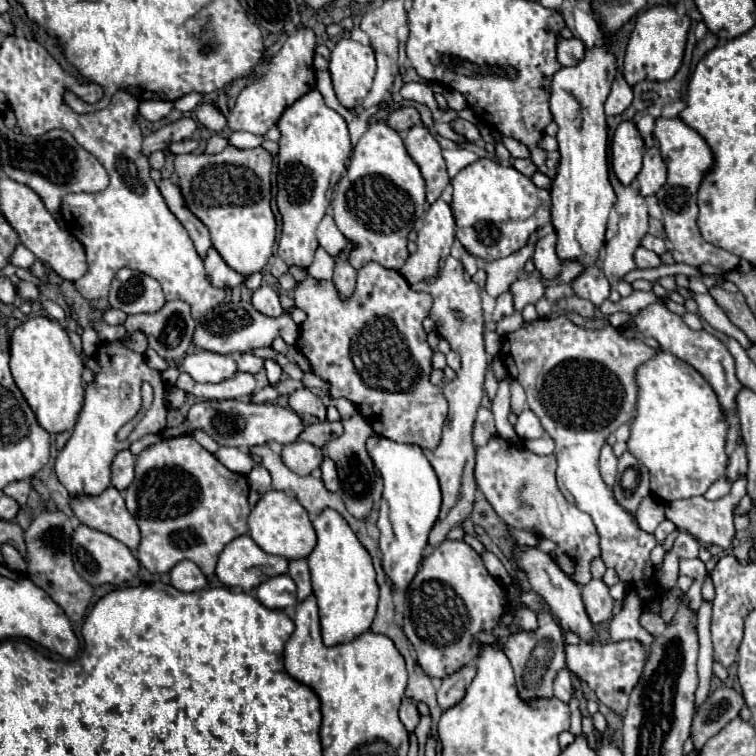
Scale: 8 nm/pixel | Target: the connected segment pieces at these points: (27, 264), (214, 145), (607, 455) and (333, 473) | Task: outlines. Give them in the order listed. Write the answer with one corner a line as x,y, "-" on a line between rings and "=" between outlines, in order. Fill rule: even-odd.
17,246
15,248
15,252
13,252
13,256
11,256
11,264
13,266
17,266
17,268
31,268
33,266
33,262
35,262
35,256
25,248
25,246
=
213,134
213,136
207,140
207,148
205,148
205,152
207,152
207,154
219,154
225,146
227,146
227,138
=
609,444
603,446
601,450
601,458
599,458
599,470
601,470
601,476
603,476
603,482
611,488
617,480
617,458
611,450
=
325,458
325,460
323,460
321,472
323,472
321,480
323,480
325,488
331,490
331,492
337,492
337,490
339,490
339,480
337,480
337,470
335,470
335,464
333,464
331,458

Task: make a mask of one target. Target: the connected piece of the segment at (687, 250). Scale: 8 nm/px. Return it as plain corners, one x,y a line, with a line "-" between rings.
657,118
653,136
659,144
661,158
667,166
667,182
657,192
657,198
663,210
663,226
673,246
675,262
683,262
691,266
709,262
723,270
735,270
739,266
739,258
733,256
731,252
725,252
705,242
697,228
697,184
701,182
701,176
709,172
709,164
713,164
713,154
709,152
709,146
697,132
693,132
693,128
689,128
679,118

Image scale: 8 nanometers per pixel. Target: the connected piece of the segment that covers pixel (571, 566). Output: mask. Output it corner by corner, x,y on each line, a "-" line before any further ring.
493,436
485,446
477,448
475,478
479,490
491,502
505,526
533,532
539,538
549,538
557,544
551,552
557,566
577,584
591,580
591,560
599,558
599,536
589,514
569,504
559,492
555,482
557,460
553,454
537,456
525,448
507,444
503,438

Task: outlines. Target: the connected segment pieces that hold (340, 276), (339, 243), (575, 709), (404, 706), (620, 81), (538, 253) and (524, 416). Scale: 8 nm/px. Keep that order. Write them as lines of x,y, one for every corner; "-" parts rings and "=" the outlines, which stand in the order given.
345,252
343,258
339,258
339,262
335,266
335,276
333,276
333,282
335,282
335,286
337,286
337,290
339,290
339,294
343,298
347,298
347,296
353,294
355,276
357,276
357,270
353,266
349,266
347,252
=
329,214
319,222
317,240
319,240
319,246
333,258
337,258
347,248
347,238
339,232
339,228
333,222
333,216
=
573,698
569,702
569,706
571,706
571,734
579,736
579,732
581,732
581,714
579,714
579,702
577,702
577,698
=
403,698
401,700
401,708
399,708
399,718
403,722
403,726
413,732
417,722
419,722
419,712
417,712
417,702
415,700
409,700
409,698
=
617,74
611,84
611,92
607,96
607,102
605,102
605,114
607,116
623,114
629,108
631,100
633,100
633,88
625,82
623,74
=
553,232
541,236
535,244
535,254
533,254
535,268
549,280
555,280
561,270
561,260
555,254
555,242
557,242
557,236
=
525,408
525,410
517,416
515,432
517,432
517,436
523,438
523,440
541,438
541,436
545,434
545,430
541,428
541,422
537,420
537,416
533,416
533,412
531,412
529,408

